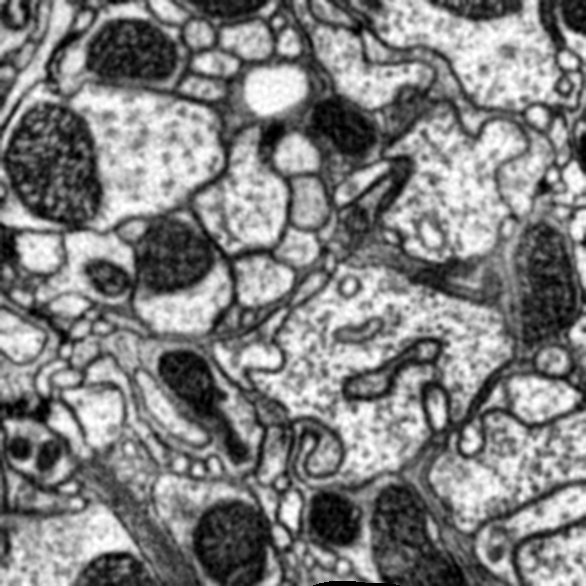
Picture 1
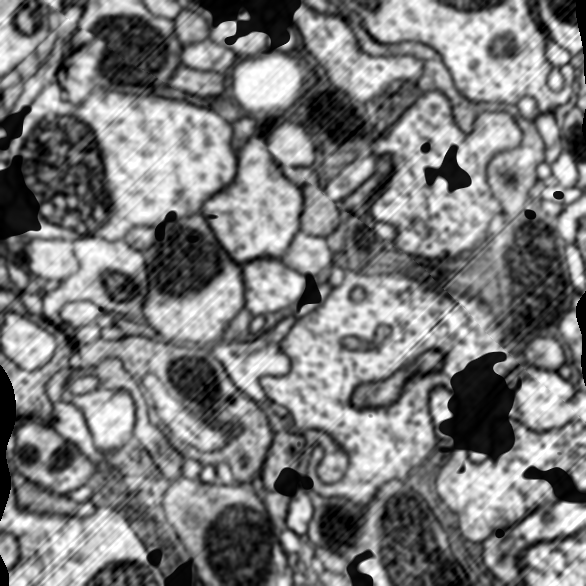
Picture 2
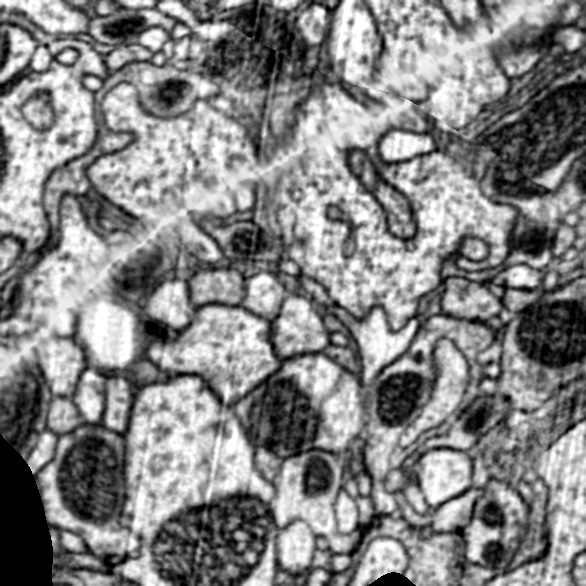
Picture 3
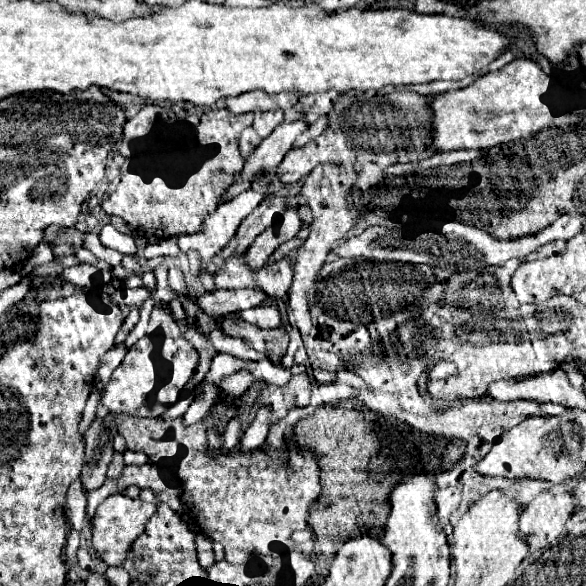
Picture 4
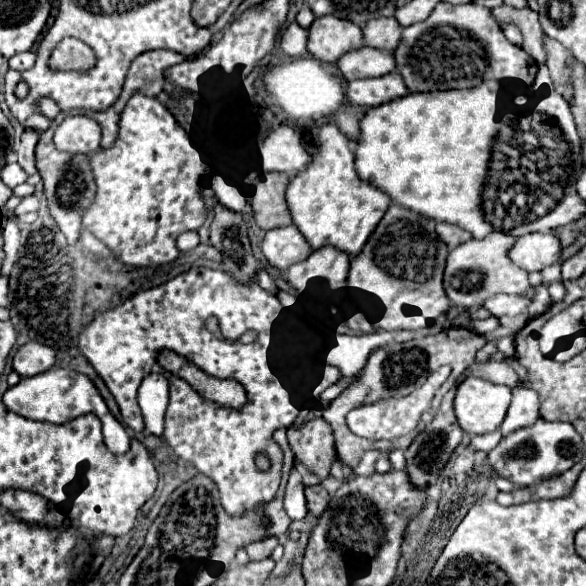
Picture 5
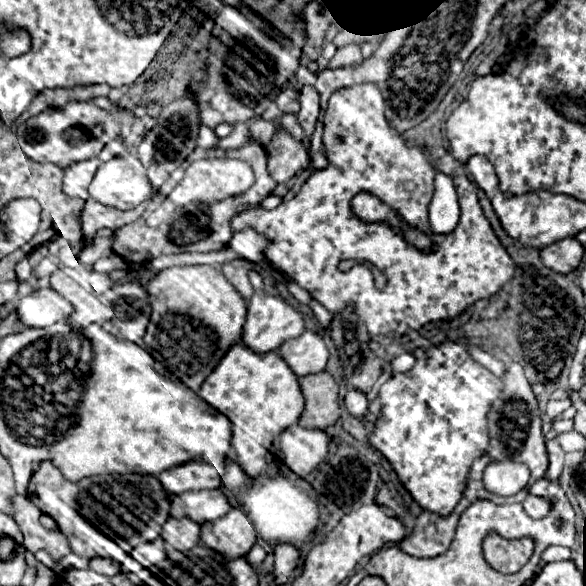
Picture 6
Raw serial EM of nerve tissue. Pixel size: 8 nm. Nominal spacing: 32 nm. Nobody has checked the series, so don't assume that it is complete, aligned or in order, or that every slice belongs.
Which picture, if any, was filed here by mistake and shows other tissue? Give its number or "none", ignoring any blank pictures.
4

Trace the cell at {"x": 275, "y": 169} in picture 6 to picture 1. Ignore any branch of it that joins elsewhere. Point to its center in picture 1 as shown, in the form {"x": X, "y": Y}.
{"x": 278, "y": 441}

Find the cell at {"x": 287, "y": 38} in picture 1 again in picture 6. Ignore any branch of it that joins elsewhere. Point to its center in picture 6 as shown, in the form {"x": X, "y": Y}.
{"x": 287, "y": 557}

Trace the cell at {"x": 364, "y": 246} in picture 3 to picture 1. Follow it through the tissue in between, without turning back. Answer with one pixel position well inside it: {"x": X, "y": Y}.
{"x": 379, "y": 435}

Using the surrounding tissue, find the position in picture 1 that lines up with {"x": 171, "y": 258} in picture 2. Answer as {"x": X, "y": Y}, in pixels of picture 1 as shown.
{"x": 162, "y": 251}

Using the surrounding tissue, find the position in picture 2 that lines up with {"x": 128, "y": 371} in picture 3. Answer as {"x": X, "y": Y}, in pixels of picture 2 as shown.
{"x": 230, "y": 97}

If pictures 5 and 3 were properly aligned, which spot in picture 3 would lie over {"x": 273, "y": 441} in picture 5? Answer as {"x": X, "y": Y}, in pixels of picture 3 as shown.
{"x": 455, "y": 262}

